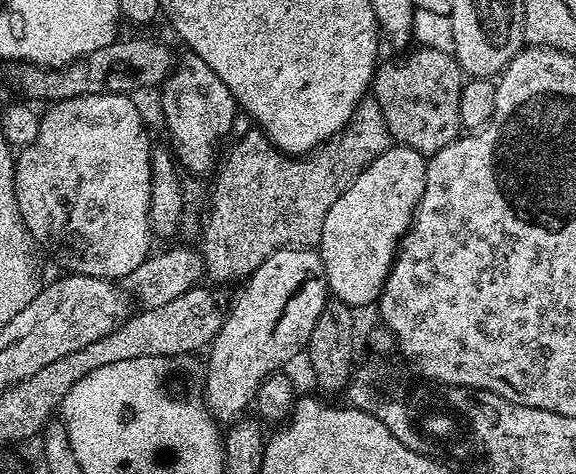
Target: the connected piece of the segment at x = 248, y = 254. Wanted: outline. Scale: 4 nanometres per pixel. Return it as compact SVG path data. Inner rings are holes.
M371 97L360 100L348 126L339 135L303 157L285 155L264 136L263 131L251 130L233 145L232 152L225 159L223 156L214 175L216 188L212 191L212 208L208 211L208 224L204 227L202 254L207 278L216 283L228 283L231 279L247 280L258 265L262 265L262 261L275 251L287 247L315 248L322 237L322 224L326 222L326 213L330 213L330 205L334 205L350 184L394 143L386 117L382 117L378 101Z

